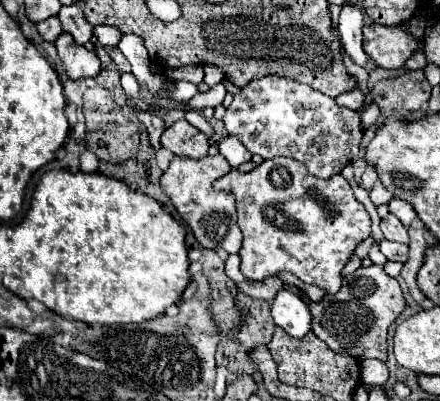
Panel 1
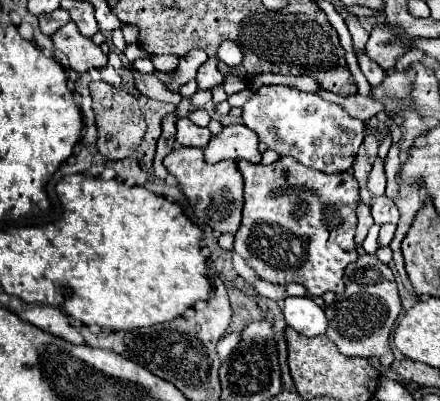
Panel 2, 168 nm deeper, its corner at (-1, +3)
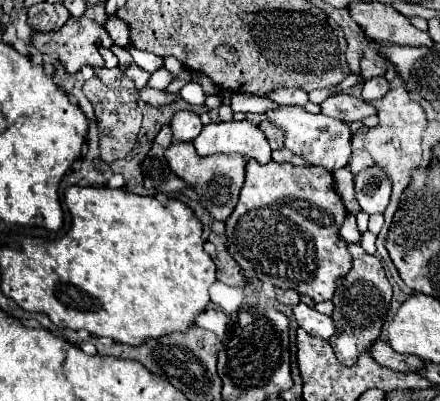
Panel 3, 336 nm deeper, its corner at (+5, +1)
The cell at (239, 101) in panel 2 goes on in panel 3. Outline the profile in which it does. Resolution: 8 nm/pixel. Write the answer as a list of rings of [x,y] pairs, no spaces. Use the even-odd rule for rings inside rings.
[[[281,88],[264,95],[279,105],[301,105],[308,101],[308,94],[301,89]]]

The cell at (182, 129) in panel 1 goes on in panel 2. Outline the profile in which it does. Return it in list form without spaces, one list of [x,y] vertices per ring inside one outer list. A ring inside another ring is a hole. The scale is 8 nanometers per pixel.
[[[185,117],[177,119],[177,135],[175,135],[177,147],[205,147],[209,139],[211,131],[207,127],[199,127]]]

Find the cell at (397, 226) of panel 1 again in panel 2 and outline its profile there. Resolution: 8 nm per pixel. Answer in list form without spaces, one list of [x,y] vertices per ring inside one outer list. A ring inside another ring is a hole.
[[[373,197],[373,205],[371,205],[371,213],[377,225],[385,225],[385,223],[399,223],[399,211],[397,205],[387,197]]]

